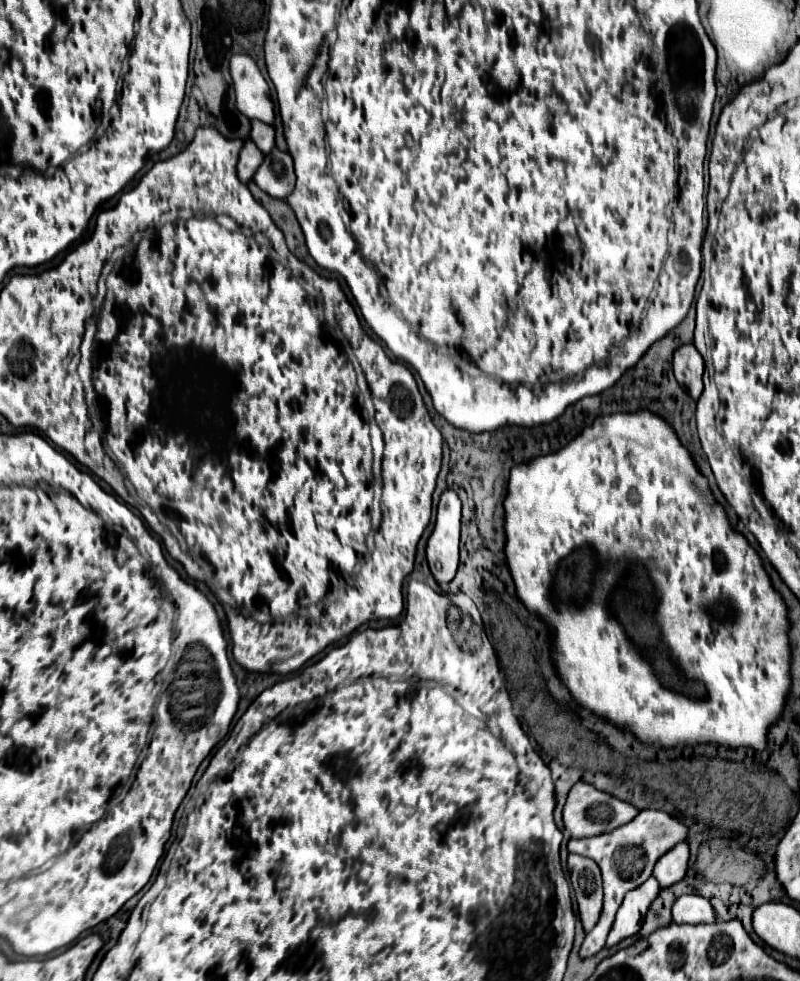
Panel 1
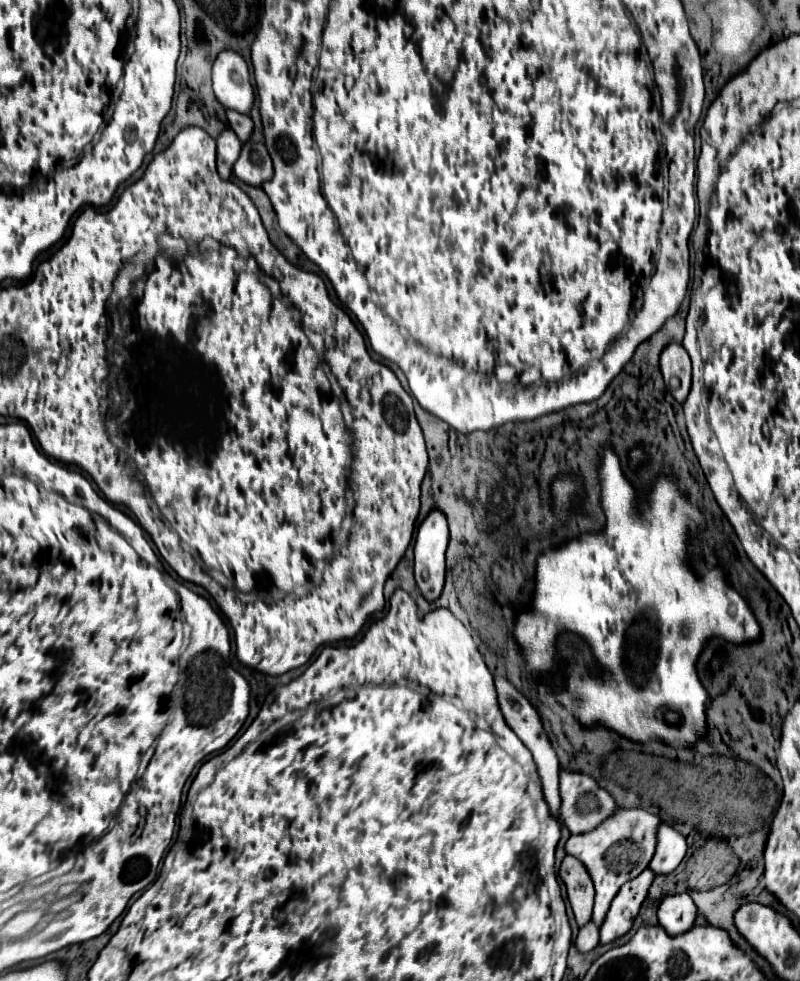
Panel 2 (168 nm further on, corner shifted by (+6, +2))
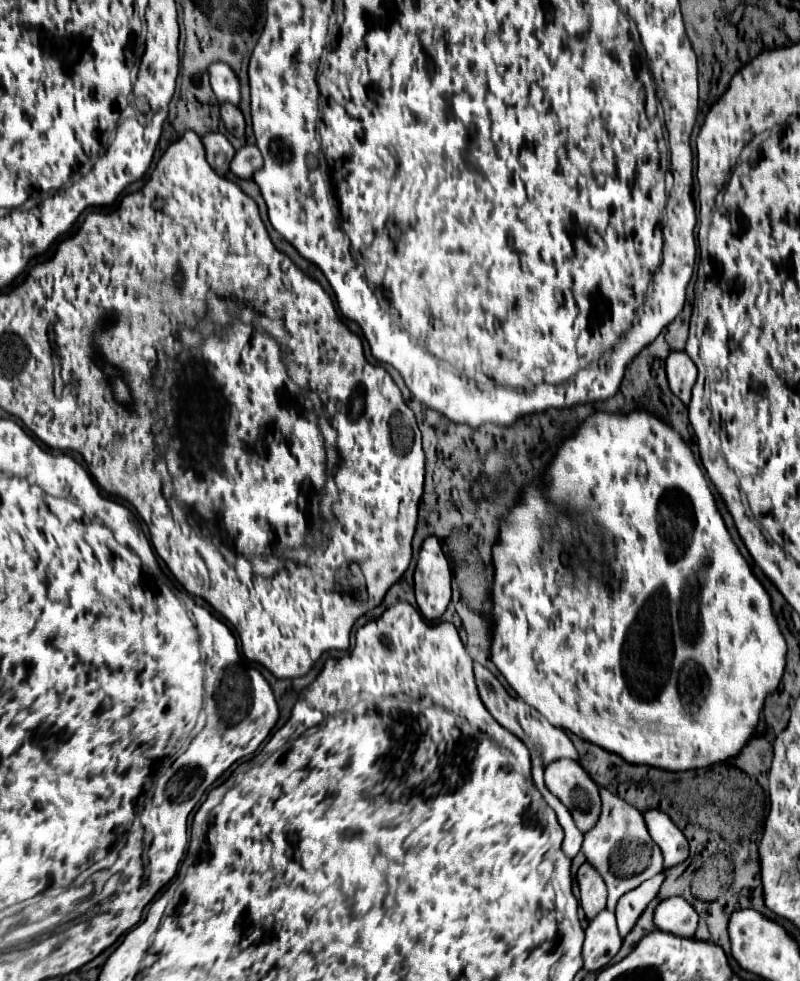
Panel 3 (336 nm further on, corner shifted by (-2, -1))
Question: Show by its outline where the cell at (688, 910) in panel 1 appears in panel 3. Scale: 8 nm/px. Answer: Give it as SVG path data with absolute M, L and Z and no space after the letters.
M668 898L658 904L654 922L664 932L692 938L698 926L698 912L684 898Z

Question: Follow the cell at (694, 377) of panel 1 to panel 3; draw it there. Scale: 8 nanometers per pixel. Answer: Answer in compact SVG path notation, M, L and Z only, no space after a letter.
M672 352L666 360L666 374L668 374L670 390L684 404L688 404L692 396L692 388L696 384L696 376L698 376L698 370L692 358L686 352Z

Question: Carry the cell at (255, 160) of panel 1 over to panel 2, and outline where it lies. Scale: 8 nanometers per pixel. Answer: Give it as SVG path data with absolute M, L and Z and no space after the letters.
M226 129L216 137L216 167L218 167L220 177L230 179L232 165L236 157L240 155L240 147L242 143L236 137L236 133L232 133L232 129Z

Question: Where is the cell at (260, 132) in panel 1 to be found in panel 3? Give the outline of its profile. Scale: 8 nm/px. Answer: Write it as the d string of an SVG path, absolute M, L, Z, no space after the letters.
M222 104L220 114L222 114L222 120L224 120L228 132L234 134L236 138L244 138L246 120L244 120L244 114L240 112L240 108L236 108L232 104Z

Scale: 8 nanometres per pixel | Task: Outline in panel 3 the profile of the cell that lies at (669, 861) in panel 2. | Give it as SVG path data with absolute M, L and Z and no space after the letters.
M660 810L644 812L644 820L652 840L660 846L664 854L664 868L674 868L690 856L690 846L680 828Z

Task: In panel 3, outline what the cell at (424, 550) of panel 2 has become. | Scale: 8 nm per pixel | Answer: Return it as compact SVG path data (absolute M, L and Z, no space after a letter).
M428 536L422 544L414 572L416 602L428 620L436 620L444 614L450 602L450 578L450 566L442 552L440 540L436 536Z

